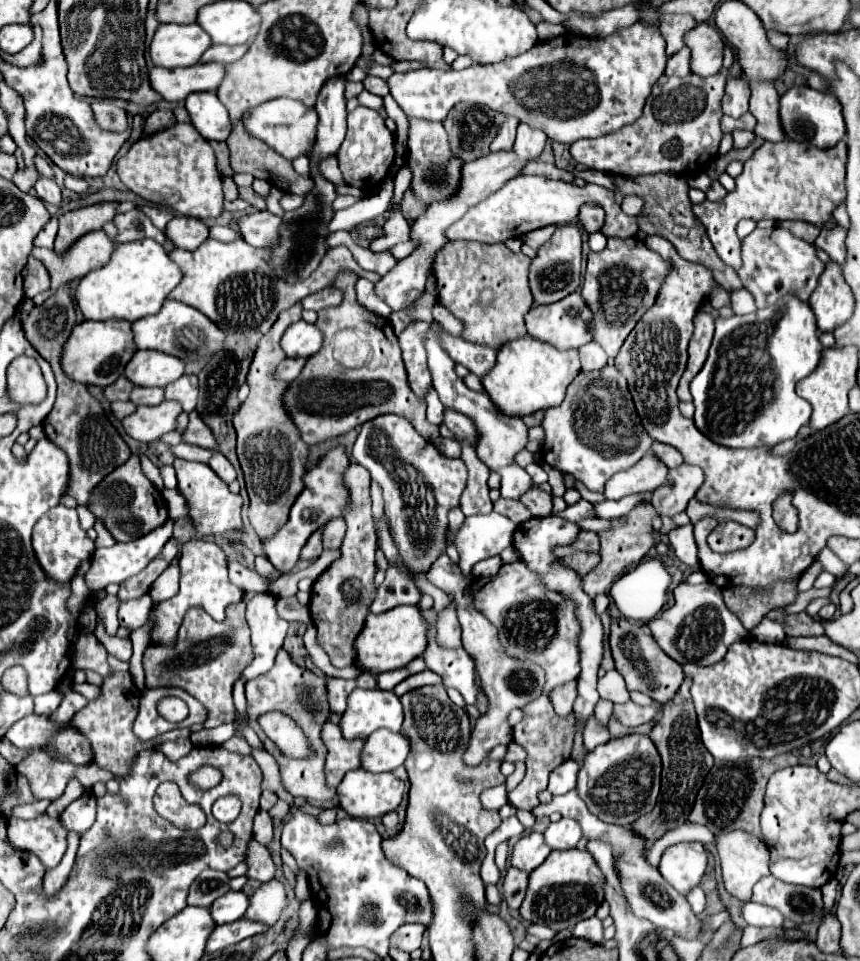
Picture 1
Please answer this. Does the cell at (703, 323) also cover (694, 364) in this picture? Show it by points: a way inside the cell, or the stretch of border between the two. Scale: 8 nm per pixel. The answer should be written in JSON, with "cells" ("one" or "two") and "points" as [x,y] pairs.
{"cells":"one","points":[[707,339]]}

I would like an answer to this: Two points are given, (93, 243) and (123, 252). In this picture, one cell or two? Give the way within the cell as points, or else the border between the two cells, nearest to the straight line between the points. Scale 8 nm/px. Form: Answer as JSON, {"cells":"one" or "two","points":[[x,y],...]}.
{"cells":"two","points":[[80,280],[90,271],[100,269],[100,267],[104,267],[110,261],[111,250],[114,250],[115,243]]}

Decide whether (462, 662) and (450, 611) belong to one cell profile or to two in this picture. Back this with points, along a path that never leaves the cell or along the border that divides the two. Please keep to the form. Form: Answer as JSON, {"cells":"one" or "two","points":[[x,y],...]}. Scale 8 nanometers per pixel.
{"cells":"two","points":[[437,616],[436,640],[443,644],[443,646],[449,648],[456,648],[462,646]]}

